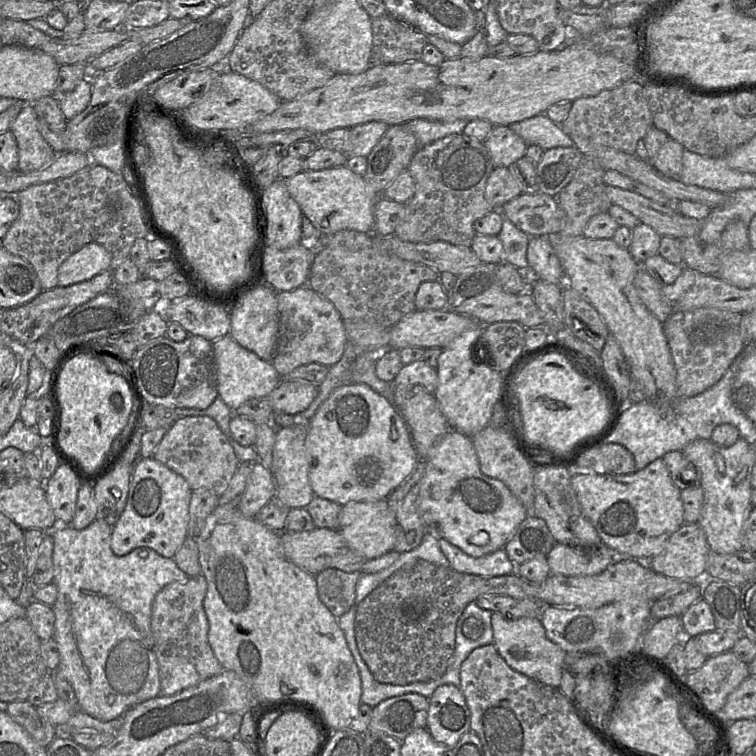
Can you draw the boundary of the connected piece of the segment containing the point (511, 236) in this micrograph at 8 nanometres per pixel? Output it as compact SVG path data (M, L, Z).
M503 215L502 229L497 235L503 245L502 260L521 271L529 271L527 248L530 236Z

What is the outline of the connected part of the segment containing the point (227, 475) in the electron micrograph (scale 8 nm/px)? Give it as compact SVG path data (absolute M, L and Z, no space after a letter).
M210 416L177 419L154 451L153 458L183 476L192 490L205 488L222 496L240 464L227 437Z

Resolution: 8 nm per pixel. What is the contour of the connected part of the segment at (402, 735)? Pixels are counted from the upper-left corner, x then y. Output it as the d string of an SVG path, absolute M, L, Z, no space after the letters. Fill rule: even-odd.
M407 693L383 700L373 707L367 733L385 733L403 741L418 728L425 728L429 699L417 693Z

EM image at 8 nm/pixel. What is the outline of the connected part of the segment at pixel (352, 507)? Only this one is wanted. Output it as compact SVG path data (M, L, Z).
M388 499L374 502L349 502L341 508L337 530L344 538L346 546L366 560L371 560L394 549L396 541L395 512L389 506Z

